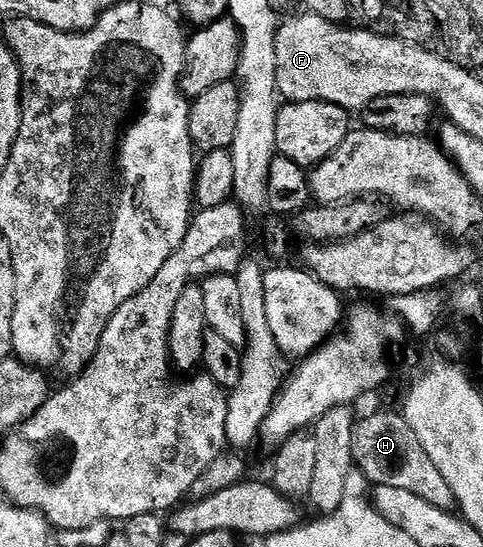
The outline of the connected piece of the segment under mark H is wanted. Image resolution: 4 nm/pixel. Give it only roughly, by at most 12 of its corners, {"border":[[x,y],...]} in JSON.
{"border":[[399,411],[354,430],[352,463],[447,512],[454,490]]}

